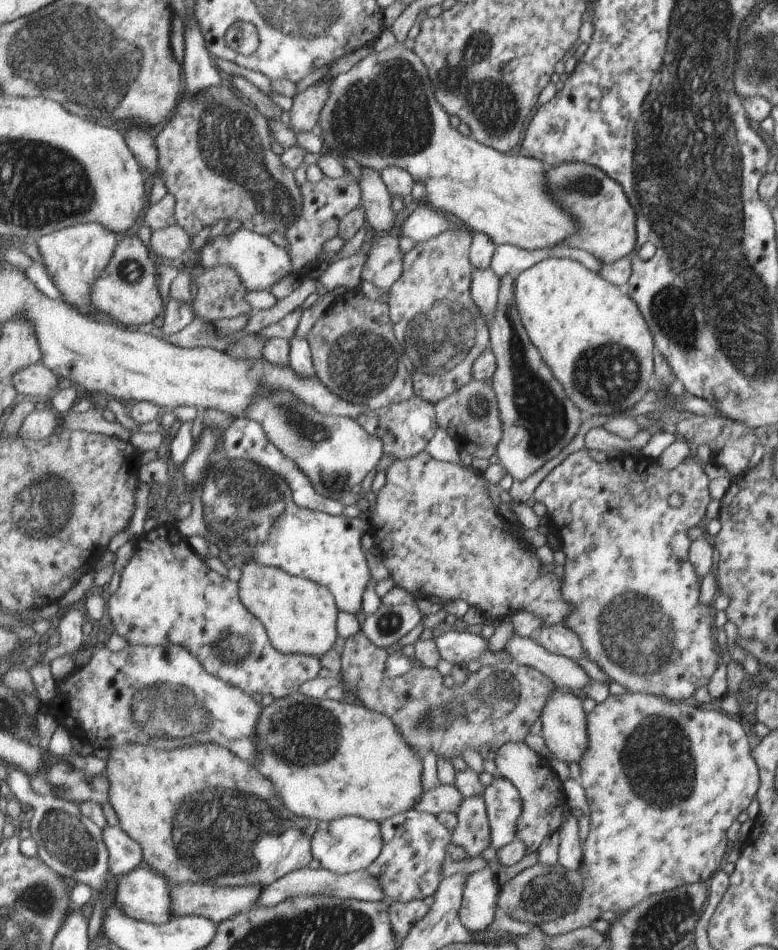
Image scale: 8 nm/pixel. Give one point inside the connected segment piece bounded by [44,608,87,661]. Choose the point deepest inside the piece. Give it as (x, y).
(70, 627)

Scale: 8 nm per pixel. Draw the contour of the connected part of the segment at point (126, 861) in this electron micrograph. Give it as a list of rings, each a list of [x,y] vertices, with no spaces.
[[[109,826],[104,830],[104,840],[107,844],[111,858],[109,864],[111,864],[111,871],[113,875],[119,874],[127,875],[129,872],[132,872],[137,868],[137,866],[144,865],[143,850],[137,842],[133,841],[133,838],[129,834],[125,833],[125,830],[121,826]]]

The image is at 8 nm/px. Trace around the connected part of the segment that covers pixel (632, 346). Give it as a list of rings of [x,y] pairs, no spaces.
[[[545,258],[545,260],[529,266],[529,268],[515,276],[513,280],[513,302],[515,302],[515,310],[518,311],[518,316],[521,319],[522,328],[529,336],[530,342],[541,353],[542,362],[550,368],[554,378],[565,388],[568,398],[586,417],[599,416],[599,414],[601,416],[611,416],[612,419],[627,417],[625,412],[629,408],[633,408],[645,394],[649,394],[649,390],[652,390],[655,385],[655,376],[653,376],[653,338],[651,332],[633,300],[627,298],[627,294],[623,294],[619,288],[615,288],[605,278],[597,276],[597,273],[583,268],[579,262],[575,262],[570,258]]]

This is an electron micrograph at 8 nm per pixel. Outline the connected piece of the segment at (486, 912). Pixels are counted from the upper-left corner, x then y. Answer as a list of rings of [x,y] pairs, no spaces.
[[[489,867],[467,874],[463,884],[461,905],[457,918],[469,932],[483,932],[495,916],[495,902],[501,885],[493,877]]]

